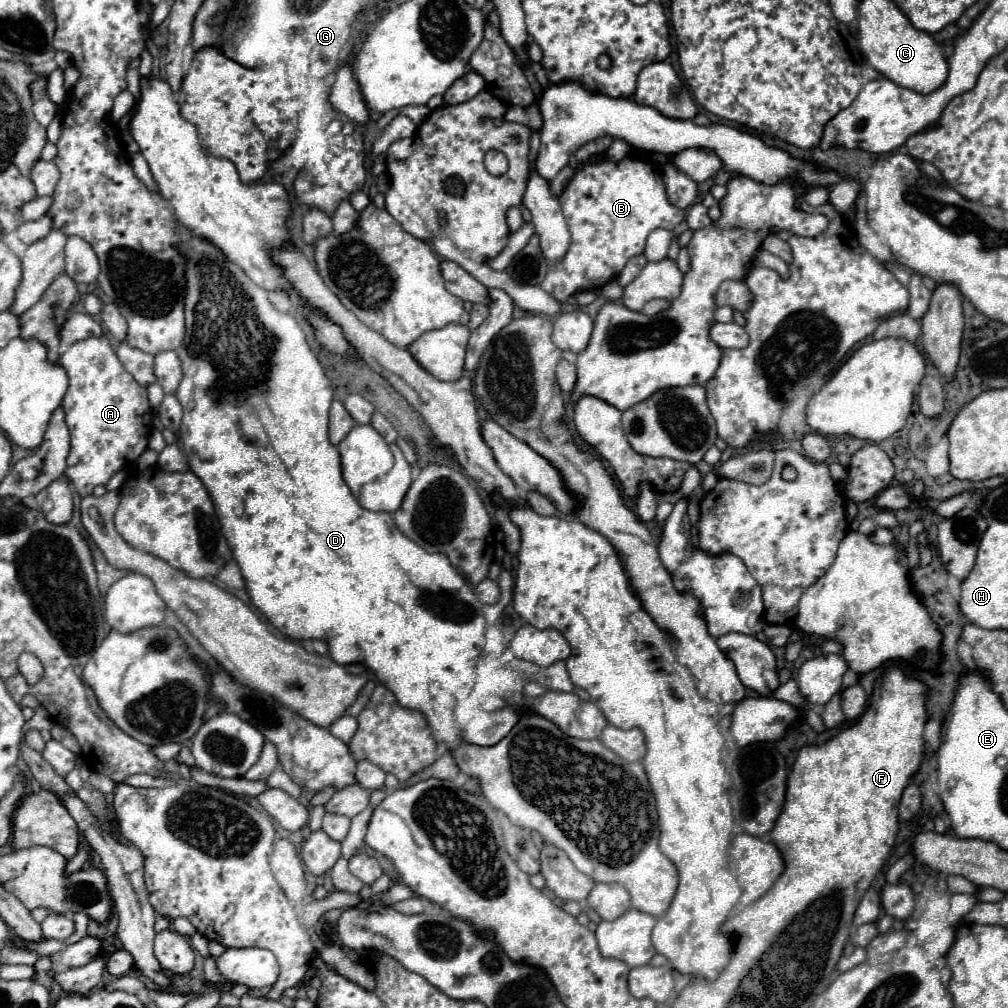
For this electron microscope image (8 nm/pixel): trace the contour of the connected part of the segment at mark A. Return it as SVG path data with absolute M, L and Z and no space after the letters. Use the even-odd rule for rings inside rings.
M105 336L71 344L59 364L69 376L69 390L61 402L71 432L65 476L81 496L89 496L95 486L107 484L115 472L147 450L149 428L143 422L143 402L149 402L147 388L139 386L123 368Z

